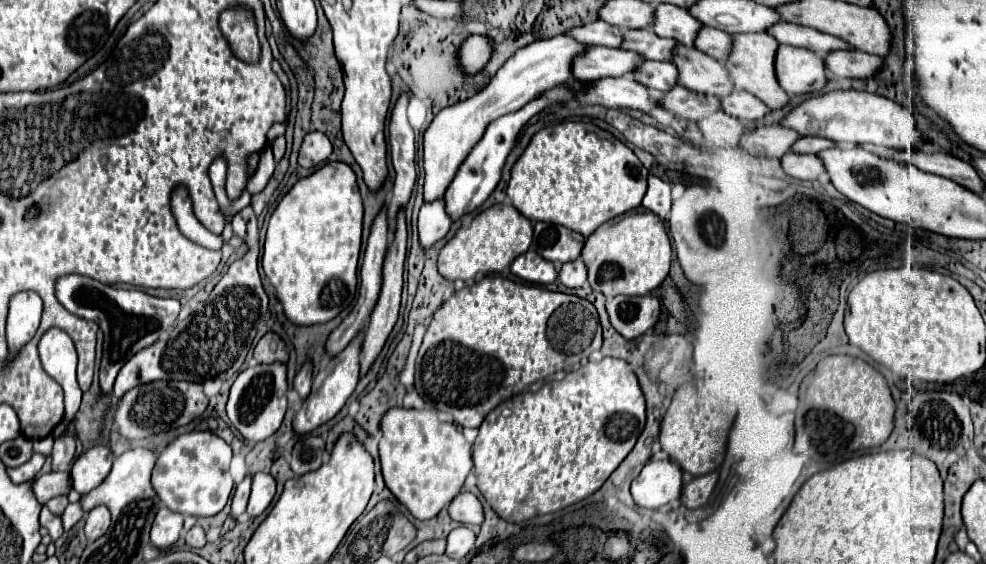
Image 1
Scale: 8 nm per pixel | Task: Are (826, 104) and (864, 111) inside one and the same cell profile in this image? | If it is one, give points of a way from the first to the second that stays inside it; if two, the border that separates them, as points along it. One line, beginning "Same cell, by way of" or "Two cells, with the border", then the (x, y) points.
Same cell, by way of (845, 110)

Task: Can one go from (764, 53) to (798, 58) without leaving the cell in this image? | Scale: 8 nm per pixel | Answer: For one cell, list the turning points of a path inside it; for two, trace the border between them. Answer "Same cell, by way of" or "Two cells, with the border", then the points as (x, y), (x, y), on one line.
Two cells, with the border (780, 44), (775, 59), (776, 74), (778, 74), (779, 85), (781, 85), (781, 87), (790, 96), (792, 96)

